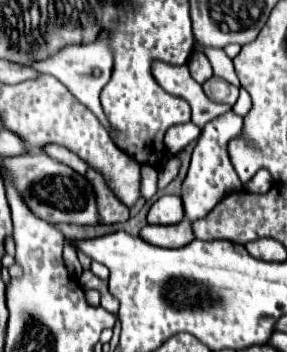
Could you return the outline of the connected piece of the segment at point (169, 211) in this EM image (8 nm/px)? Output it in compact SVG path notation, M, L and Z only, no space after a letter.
M175 195L159 197L147 215L149 225L169 225L181 219L183 219L183 205L181 205L181 199Z

